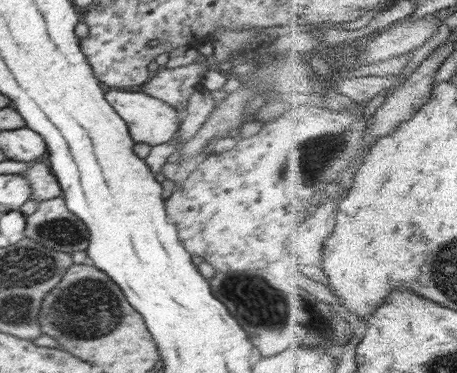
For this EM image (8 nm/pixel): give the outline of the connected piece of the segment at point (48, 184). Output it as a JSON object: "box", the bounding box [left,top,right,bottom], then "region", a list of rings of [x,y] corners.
{"box":[21,160,61,203],"region":[[[46,160],[30,165],[21,176],[30,184],[32,201],[39,203],[61,195],[58,180]]]}

